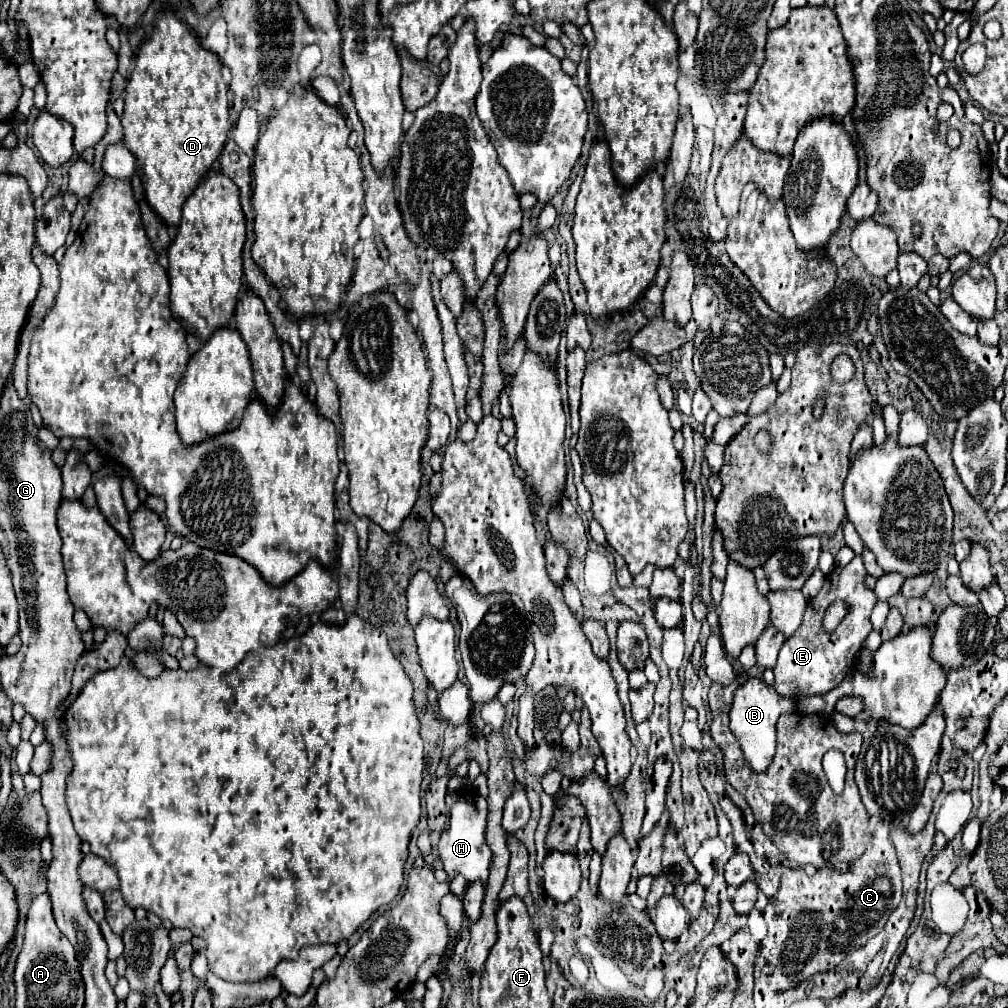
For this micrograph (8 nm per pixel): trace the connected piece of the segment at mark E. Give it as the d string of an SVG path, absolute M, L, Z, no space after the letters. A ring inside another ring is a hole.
M855 556L843 568L835 566L827 574L821 592L807 602L807 610L805 610L801 626L781 646L779 660L773 670L775 672L773 688L777 690L777 694L789 696L789 698L791 696L823 696L835 686L839 686L845 680L845 676L849 676L855 670L859 650L863 648L863 642L873 630L869 616L877 604L875 592L867 590L863 584L865 574L867 572L865 572L861 556ZM837 600L843 600L845 604L849 604L849 610L839 622L839 626L829 634L823 630L821 620L823 620L825 610Z

